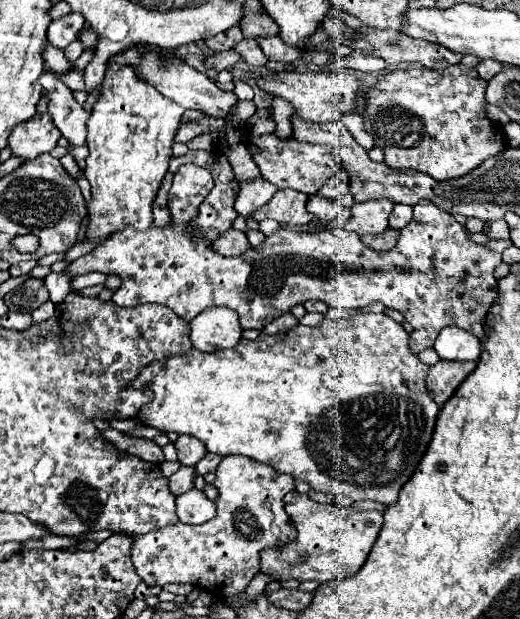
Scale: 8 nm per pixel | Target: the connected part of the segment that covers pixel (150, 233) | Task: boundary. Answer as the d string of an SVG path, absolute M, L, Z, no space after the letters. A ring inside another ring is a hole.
M182 165L176 175L172 189L168 193L168 209L172 215L172 223L164 229L158 229L156 225L148 227L146 231L138 231L132 225L124 227L122 231L112 233L108 239L100 241L98 247L78 257L70 263L66 273L72 275L84 275L90 271L106 273L106 275L118 275L122 279L122 285L118 291L114 291L114 305L118 307L136 307L144 303L158 303L168 309L172 309L178 317L192 321L198 313L202 313L208 307L224 305L238 313L242 329L262 329L272 319L280 317L282 313L288 313L292 305L304 303L308 299L324 301L328 307L336 309L362 309L374 301L384 303L386 307L392 307L404 315L404 319L414 327L410 333L410 351L418 355L424 349L430 349L434 345L436 333L444 329L446 325L456 325L478 339L486 335L484 321L486 313L492 307L498 285L494 279L494 269L502 263L502 255L496 251L486 249L484 245L476 245L468 239L468 229L464 229L452 215L444 213L430 201L420 201L414 205L414 217L412 221L400 231L400 239L394 249L390 251L374 251L368 249L356 233L348 233L342 229L322 229L318 231L292 231L292 229L276 229L272 235L264 239L262 245L250 247L238 257L222 257L212 249L212 245L206 241L206 237L194 237L190 221L198 215L198 205L208 197L208 193L214 187L214 179L208 173L208 169L202 169L198 165ZM296 253L308 255L308 259L314 259L312 267L306 267L306 271L294 269L294 257Z

